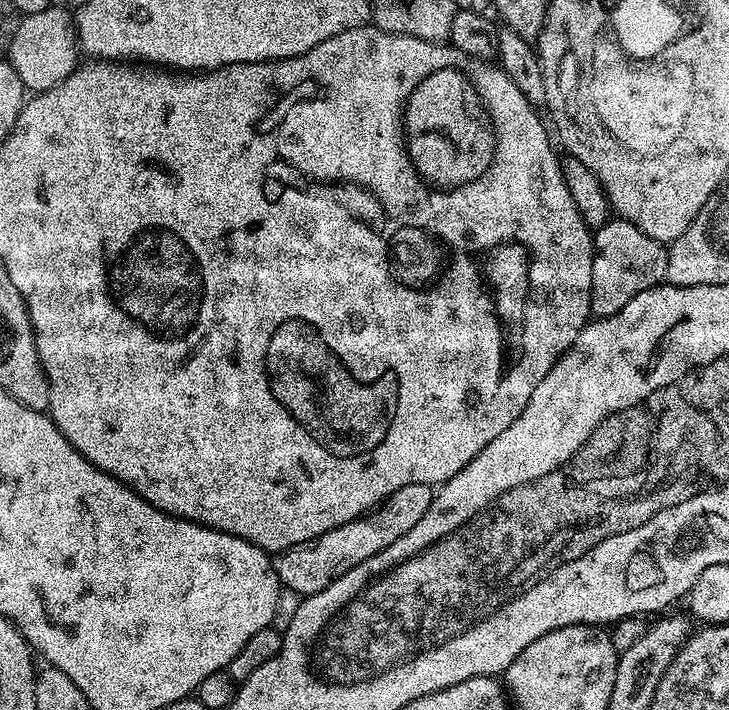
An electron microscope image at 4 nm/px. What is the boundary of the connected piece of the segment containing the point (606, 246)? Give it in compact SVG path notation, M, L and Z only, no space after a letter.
M619 218L609 219L608 223L603 224L601 228L594 232L595 252L592 257L592 316L599 318L601 316L613 316L630 302L642 290L650 290L665 283L668 275L668 248L659 244L654 238L642 234L638 226Z

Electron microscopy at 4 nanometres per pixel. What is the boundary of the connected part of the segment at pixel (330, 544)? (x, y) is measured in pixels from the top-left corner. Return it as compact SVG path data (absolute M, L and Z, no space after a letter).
M411 484L402 486L402 490L394 490L394 494L371 514L346 522L334 530L326 530L326 534L318 538L279 553L274 560L276 576L287 591L289 588L290 591L297 592L297 597L300 598L326 590L330 582L342 578L342 574L354 570L354 566L362 566L366 558L374 558L374 554L386 550L386 546L394 546L394 542L398 542L402 534L414 530L414 526L418 526L418 521L422 519L422 514L430 510L433 495L434 488L431 484Z

